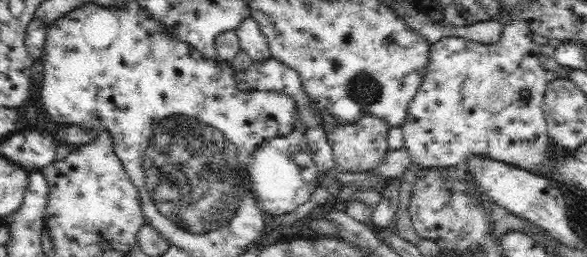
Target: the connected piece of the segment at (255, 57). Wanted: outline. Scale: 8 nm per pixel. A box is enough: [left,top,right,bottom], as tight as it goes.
[236,17,271,62]

